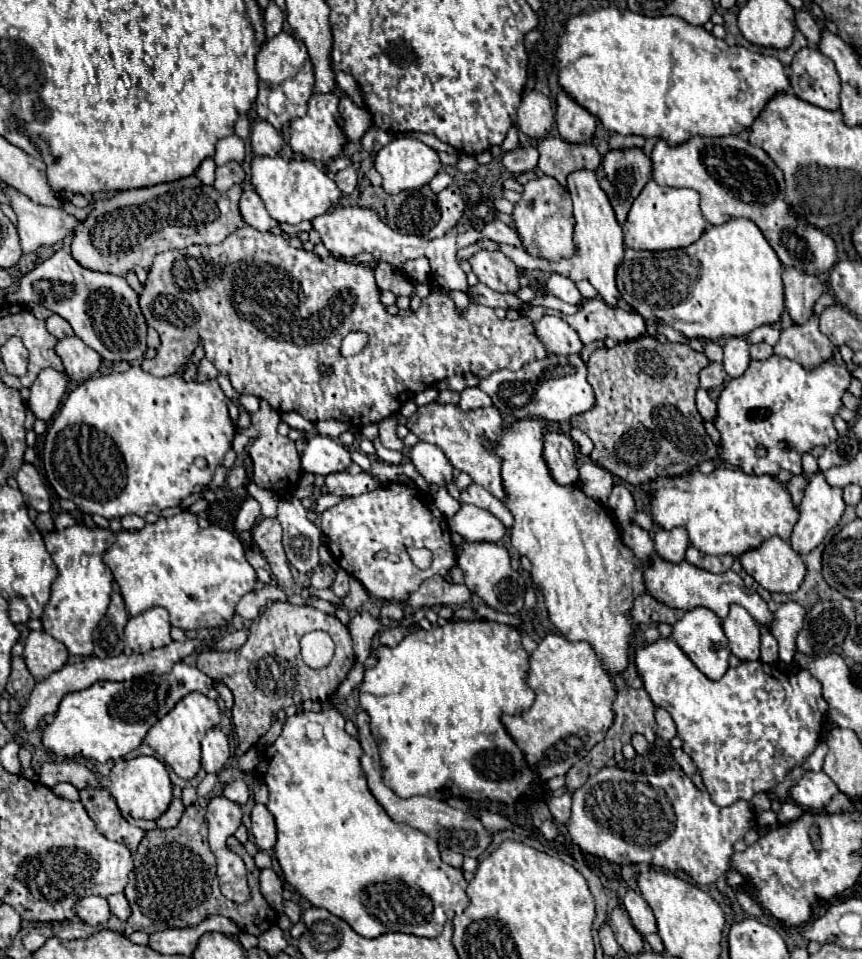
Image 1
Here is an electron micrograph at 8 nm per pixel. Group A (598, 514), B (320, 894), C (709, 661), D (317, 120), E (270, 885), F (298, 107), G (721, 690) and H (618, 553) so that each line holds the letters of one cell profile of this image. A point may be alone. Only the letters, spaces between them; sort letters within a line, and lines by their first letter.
A H
B
C
D
E
F
G

